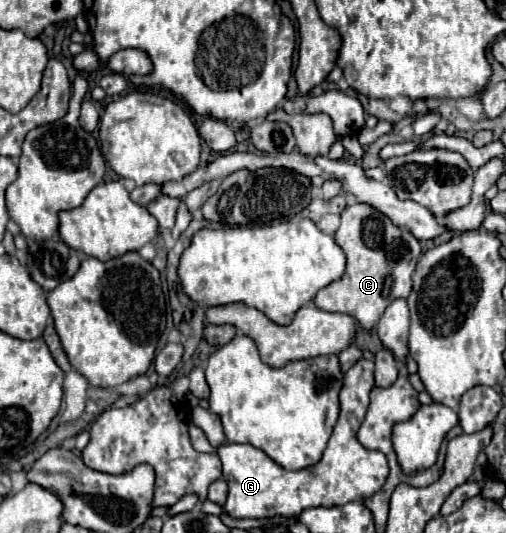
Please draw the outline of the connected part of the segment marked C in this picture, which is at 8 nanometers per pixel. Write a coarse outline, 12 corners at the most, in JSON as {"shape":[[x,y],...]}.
{"shape":[[368,203],[342,211],[346,271],[312,301],[370,329],[410,295],[420,241]]}

